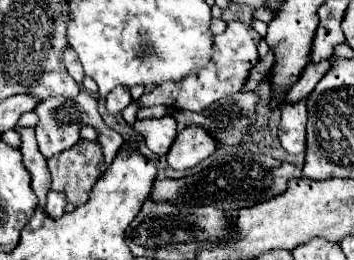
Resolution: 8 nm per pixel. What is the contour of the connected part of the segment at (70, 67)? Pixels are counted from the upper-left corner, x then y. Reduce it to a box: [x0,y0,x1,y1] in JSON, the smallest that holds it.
[64,46,84,84]

